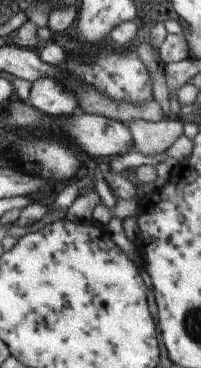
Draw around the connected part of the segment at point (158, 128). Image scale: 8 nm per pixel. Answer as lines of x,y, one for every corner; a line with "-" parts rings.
162,117
155,122
130,120
126,126
131,133
132,149
150,155
166,151
182,135
182,124
183,120

